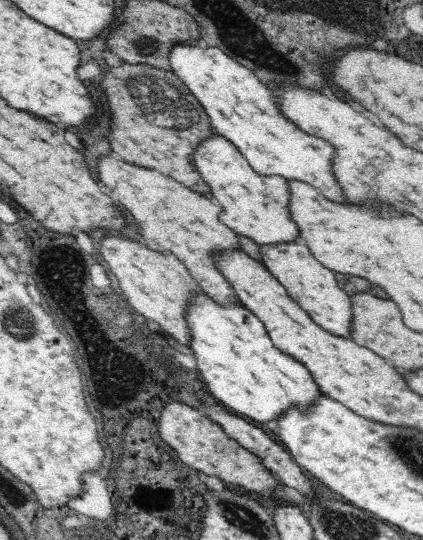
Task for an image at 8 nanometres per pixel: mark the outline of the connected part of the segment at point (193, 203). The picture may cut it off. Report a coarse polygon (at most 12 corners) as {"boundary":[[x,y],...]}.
{"boundary":[[116,155],[97,176],[143,244],[241,305],[214,256],[241,249],[222,206]]}

